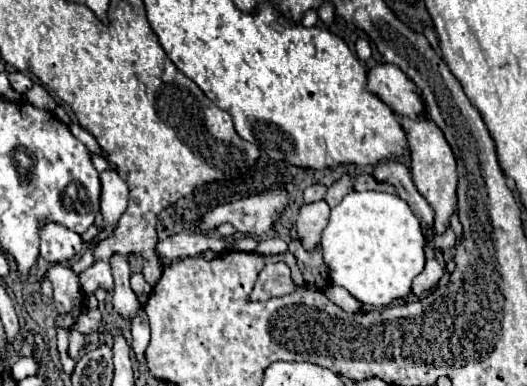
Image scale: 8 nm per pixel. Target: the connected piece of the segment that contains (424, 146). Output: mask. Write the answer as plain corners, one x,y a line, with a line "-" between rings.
401,117
401,125
407,133
409,139
409,149
411,149
411,175
415,181
415,187
419,193
429,201
429,205
435,211
435,231
441,233
447,225
449,219
457,207
457,163
455,155
443,135
443,131
431,121
431,119
411,119
411,117

